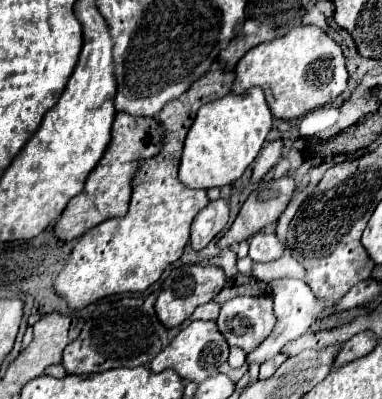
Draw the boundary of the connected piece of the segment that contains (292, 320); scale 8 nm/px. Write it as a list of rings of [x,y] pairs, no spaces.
[[[280,278],[280,280],[272,280],[268,282],[268,294],[272,296],[274,302],[274,316],[278,318],[278,324],[274,326],[274,332],[270,334],[270,338],[266,342],[262,342],[262,346],[254,352],[248,354],[248,364],[250,362],[258,362],[262,364],[264,360],[270,360],[272,356],[276,356],[290,340],[296,340],[300,334],[304,334],[312,322],[316,322],[316,316],[322,312],[322,302],[312,296],[310,286],[304,280],[298,278]]]

